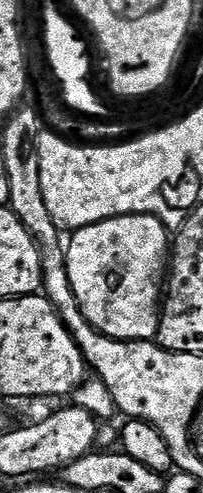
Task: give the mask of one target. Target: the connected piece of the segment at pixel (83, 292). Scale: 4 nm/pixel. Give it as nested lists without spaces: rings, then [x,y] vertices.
[[[135,214],[116,216],[86,228],[78,228],[68,237],[65,249],[67,274],[79,306],[85,309],[87,322],[105,336],[116,340],[156,341],[161,325],[163,285],[167,280],[167,265],[171,260],[171,232],[159,218]]]

